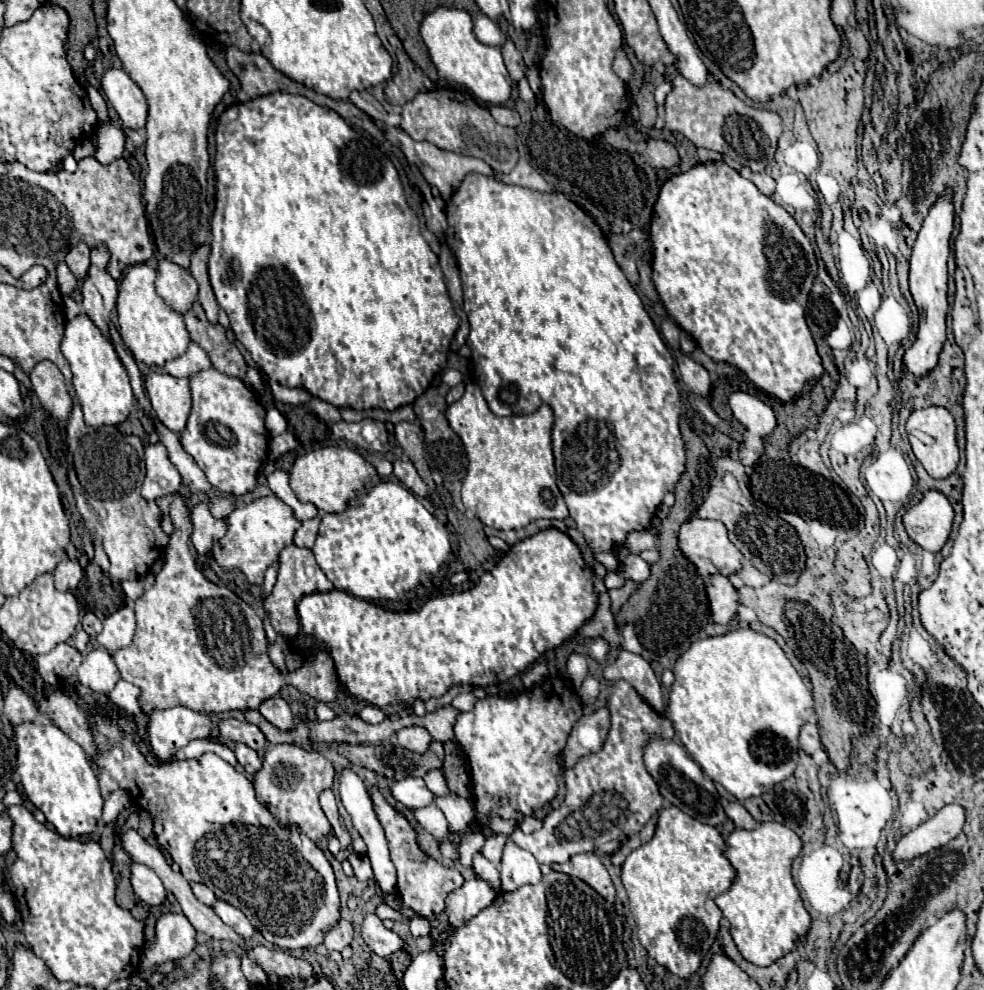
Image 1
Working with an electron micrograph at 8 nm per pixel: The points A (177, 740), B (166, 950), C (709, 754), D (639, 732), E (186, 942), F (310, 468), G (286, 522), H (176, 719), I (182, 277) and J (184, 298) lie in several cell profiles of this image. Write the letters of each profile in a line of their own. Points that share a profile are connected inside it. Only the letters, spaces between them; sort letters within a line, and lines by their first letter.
A H
B E
C
D
F
G
I J

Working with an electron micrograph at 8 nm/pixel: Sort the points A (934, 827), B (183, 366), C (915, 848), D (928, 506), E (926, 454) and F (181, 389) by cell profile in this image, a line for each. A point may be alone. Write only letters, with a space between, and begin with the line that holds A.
A C
B
D
E
F

